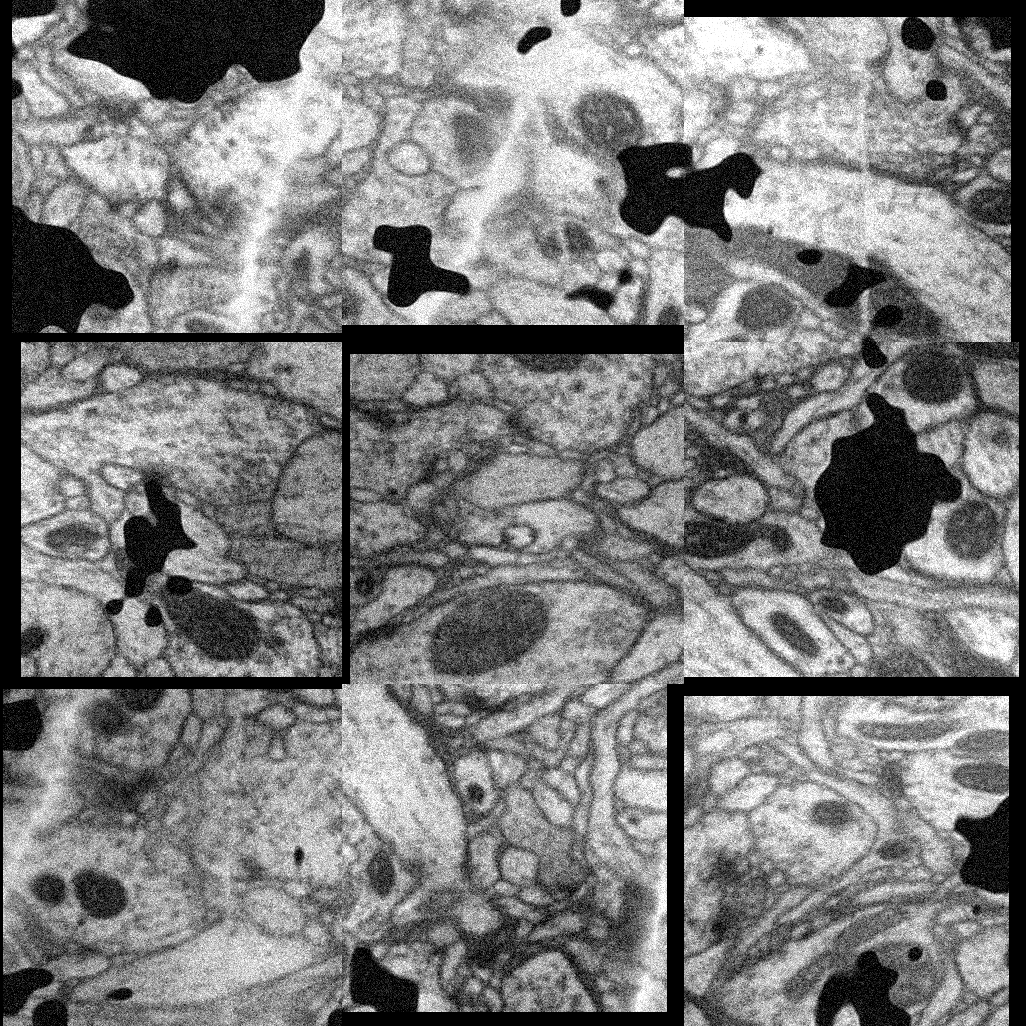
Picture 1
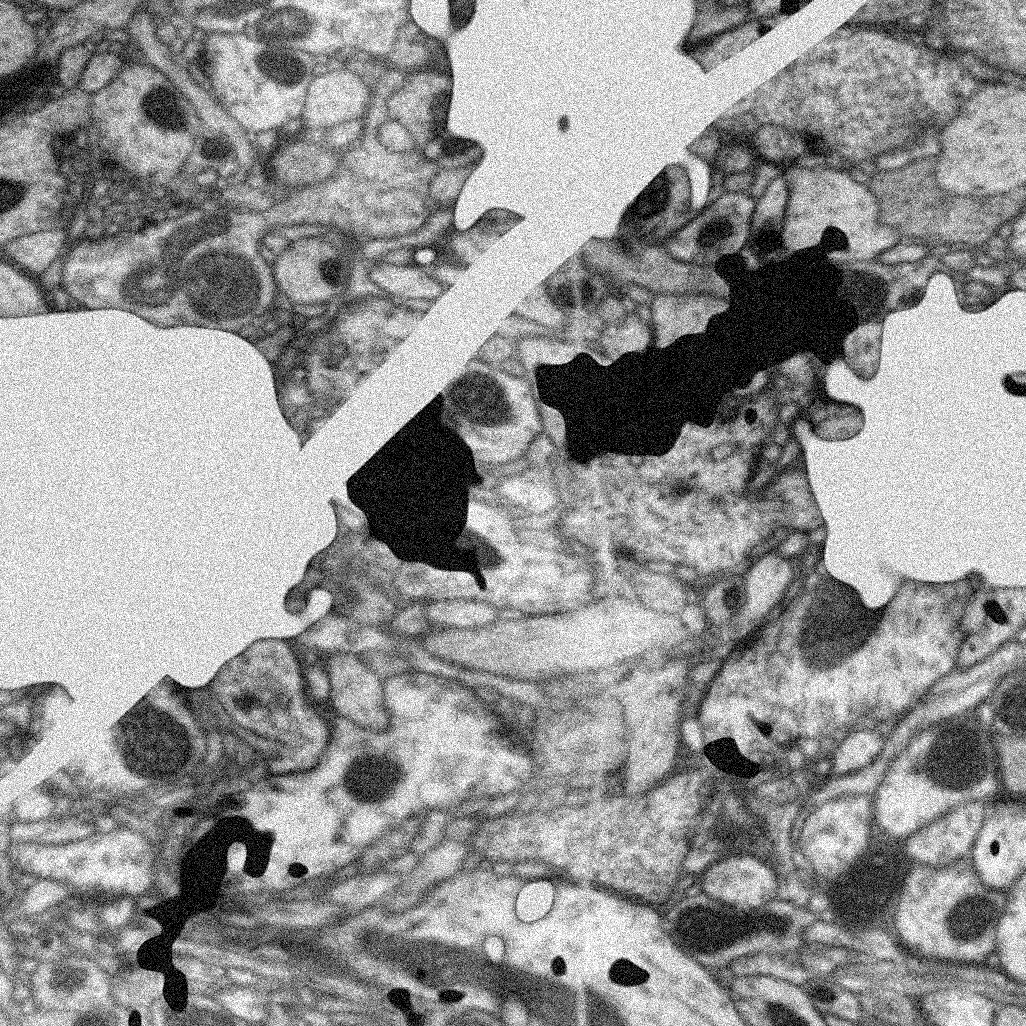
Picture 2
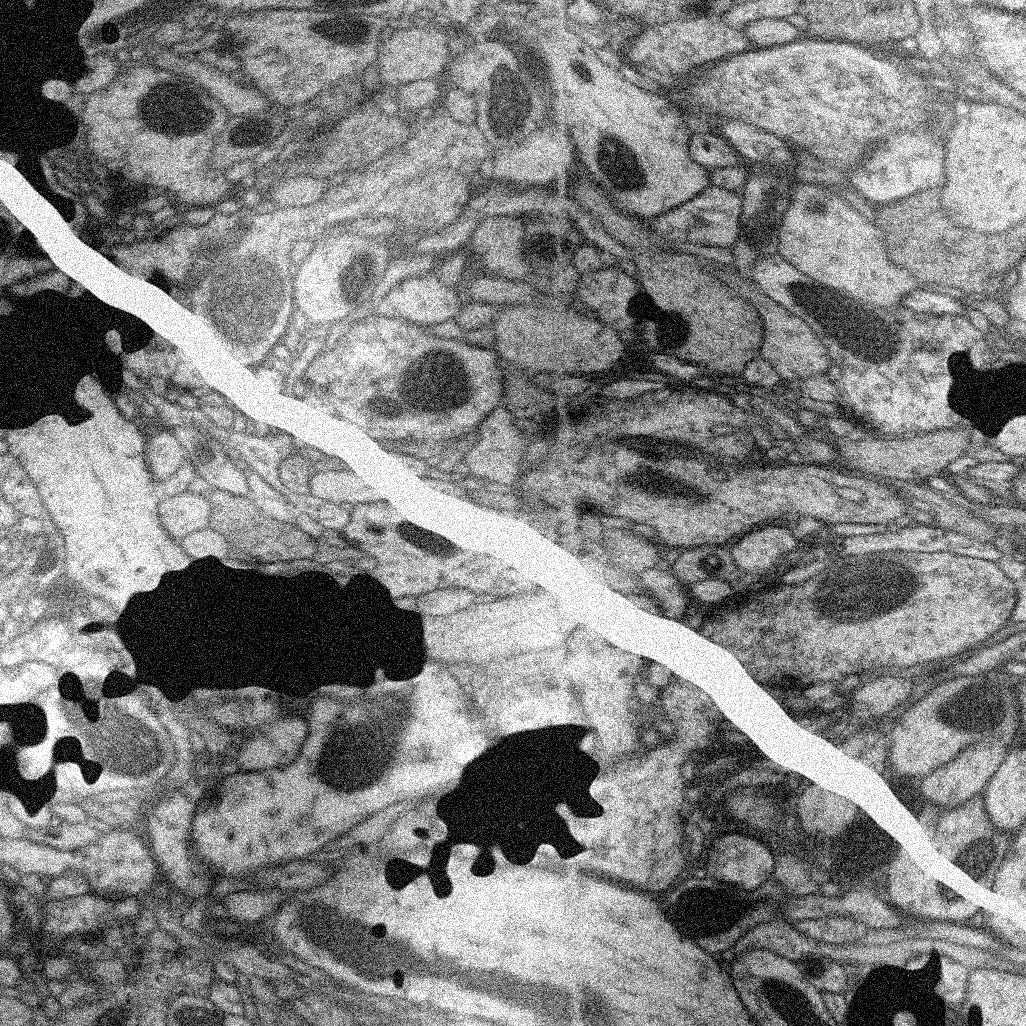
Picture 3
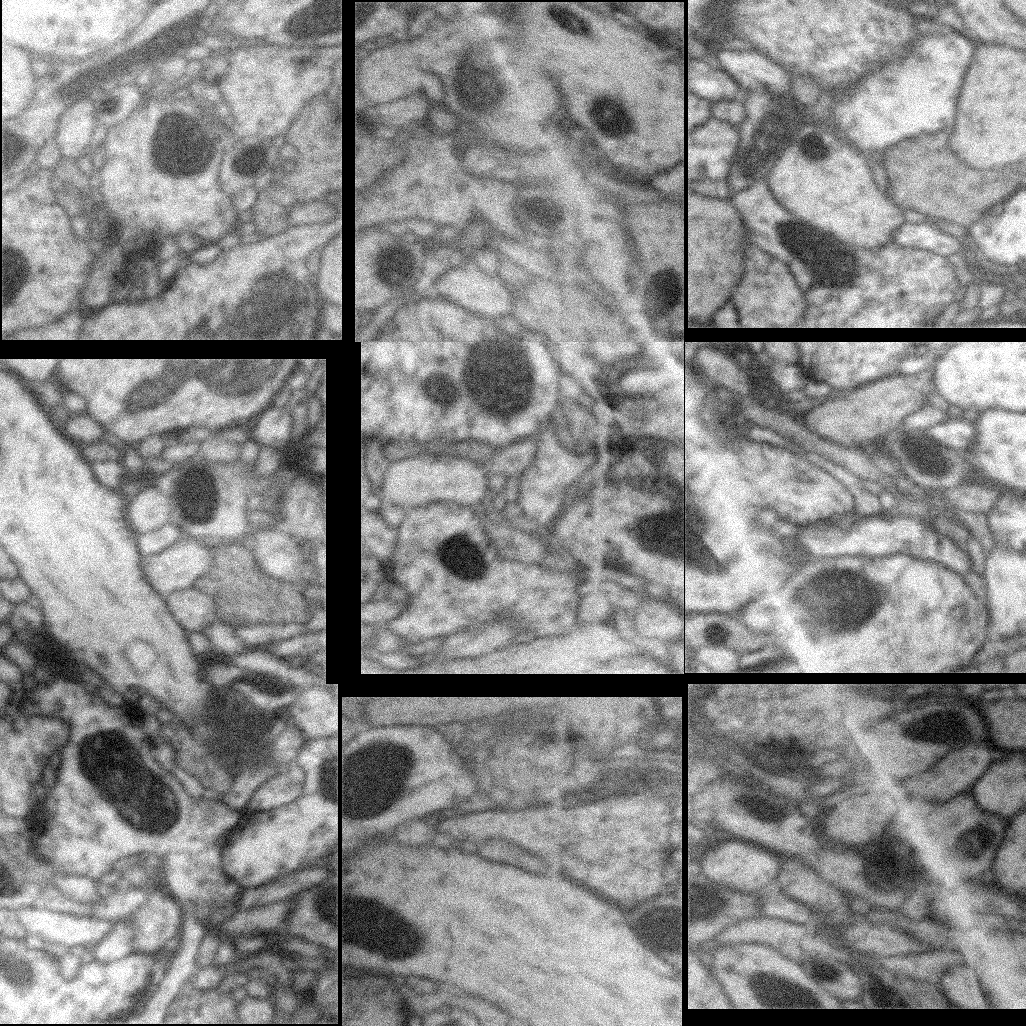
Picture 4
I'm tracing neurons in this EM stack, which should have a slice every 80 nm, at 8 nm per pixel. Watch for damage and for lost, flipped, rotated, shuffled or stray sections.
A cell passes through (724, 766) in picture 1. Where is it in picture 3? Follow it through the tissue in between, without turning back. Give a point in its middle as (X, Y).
(55, 85)

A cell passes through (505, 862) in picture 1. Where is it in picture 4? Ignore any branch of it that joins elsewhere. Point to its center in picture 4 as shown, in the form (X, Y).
(193, 610)

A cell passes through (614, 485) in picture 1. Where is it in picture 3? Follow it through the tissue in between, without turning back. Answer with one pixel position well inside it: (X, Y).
(992, 471)

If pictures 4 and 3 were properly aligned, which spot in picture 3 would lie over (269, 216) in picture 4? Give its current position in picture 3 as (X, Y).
(271, 188)

